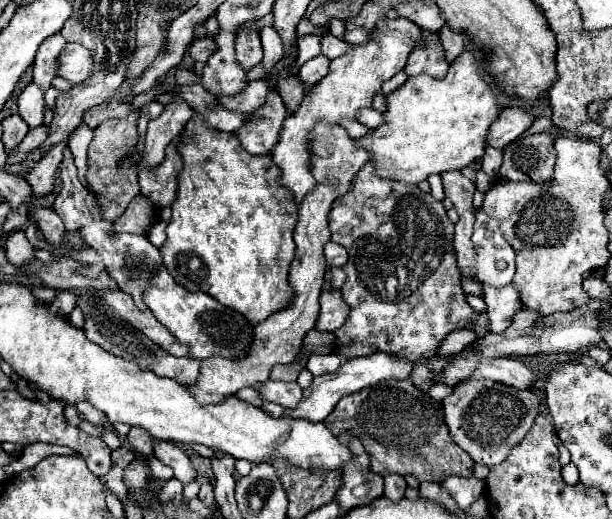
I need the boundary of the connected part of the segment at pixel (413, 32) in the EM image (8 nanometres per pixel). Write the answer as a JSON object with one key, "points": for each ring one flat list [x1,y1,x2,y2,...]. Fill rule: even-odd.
{"points":[[383,17,369,33,367,43,353,45,347,53,331,61,329,73,313,85,311,93,303,97,297,113,293,113,283,121,279,143,271,151,271,159,281,169,281,185,293,191,295,203,301,203,307,191,315,187,315,179,309,167,309,145,307,145,307,135,315,125,315,121,339,123,339,119,345,119,345,117,355,119,355,113,359,109,371,107,373,95,381,89,383,81,403,71,411,51,423,43,421,39,423,39,423,31,413,21,403,17,397,17,397,19]]}

